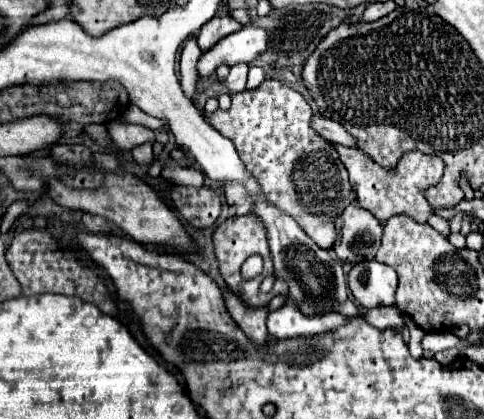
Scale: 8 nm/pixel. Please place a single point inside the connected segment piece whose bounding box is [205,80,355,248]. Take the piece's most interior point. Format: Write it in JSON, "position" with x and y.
{"position":[299,171]}

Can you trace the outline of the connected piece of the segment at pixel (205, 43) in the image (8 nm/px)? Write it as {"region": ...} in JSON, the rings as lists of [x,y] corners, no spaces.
{"region":[[[219,10],[217,16],[213,20],[209,20],[209,24],[205,24],[205,28],[201,28],[199,36],[197,36],[197,44],[201,48],[201,52],[209,52],[209,48],[213,48],[221,38],[237,32],[241,28],[239,22],[235,22],[227,10]]]}

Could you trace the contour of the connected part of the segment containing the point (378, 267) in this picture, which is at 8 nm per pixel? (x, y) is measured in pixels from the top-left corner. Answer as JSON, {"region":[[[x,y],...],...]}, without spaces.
{"region":[[[377,260],[359,262],[349,270],[347,278],[353,298],[365,310],[395,304],[397,272],[391,266],[381,264]]]}

